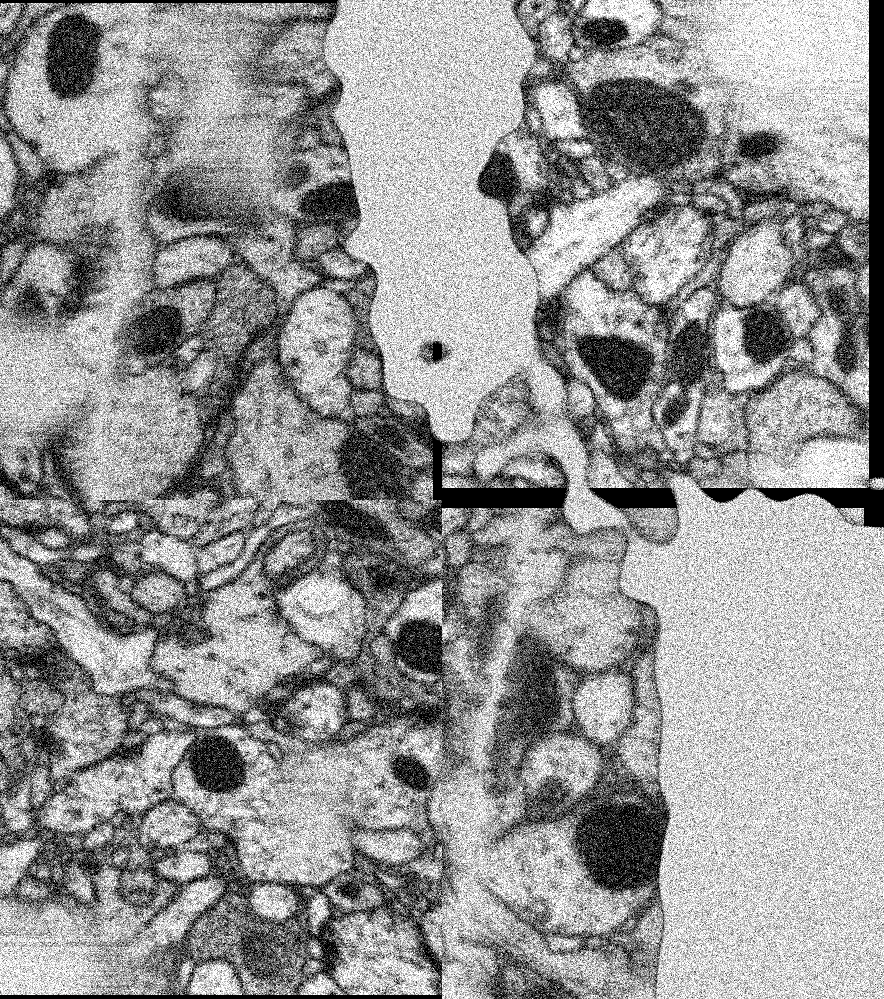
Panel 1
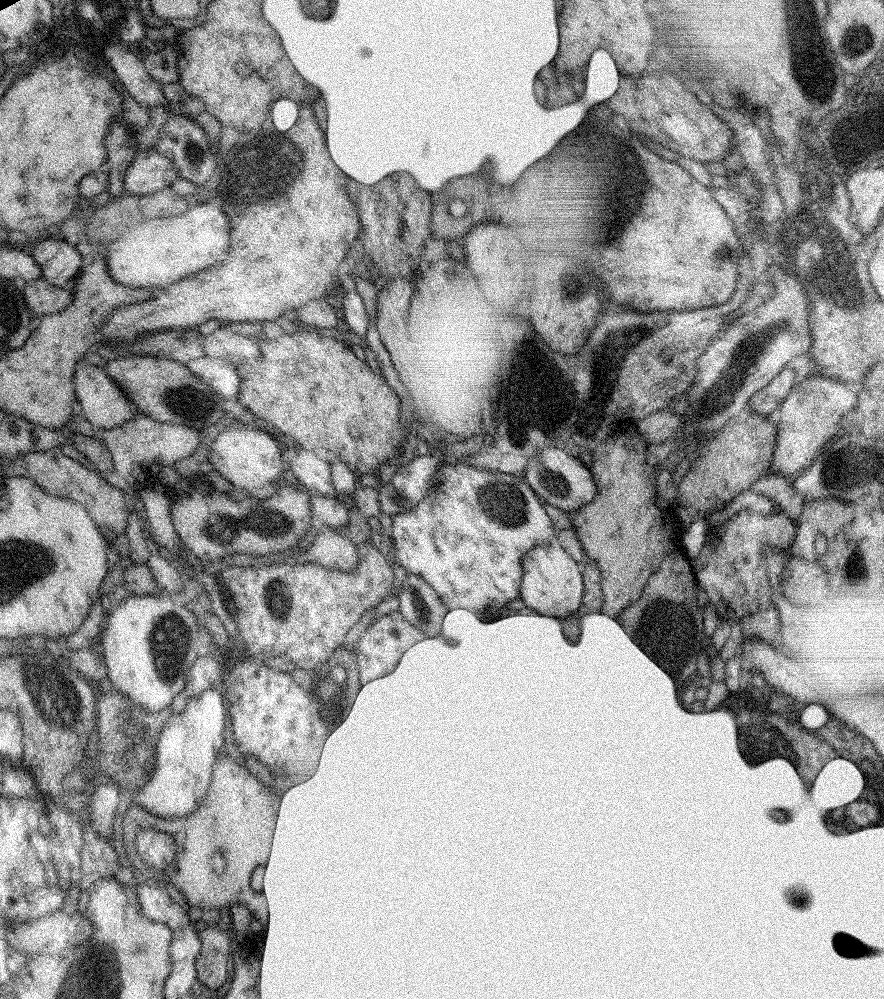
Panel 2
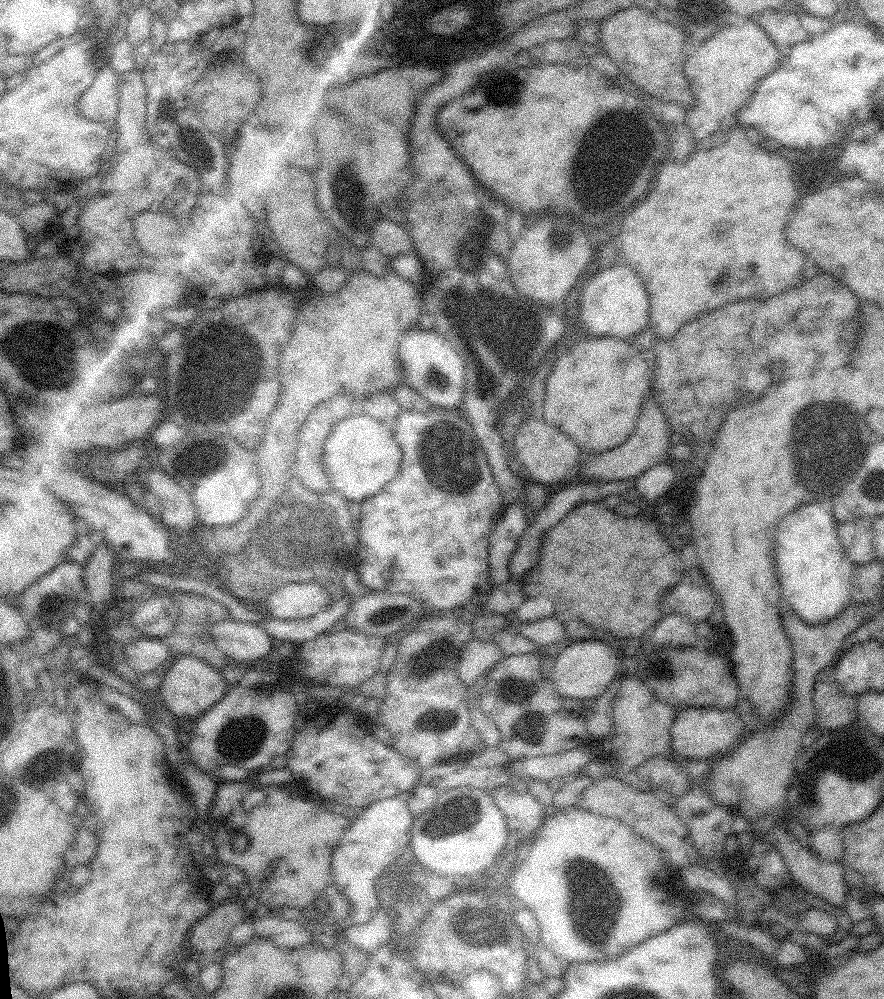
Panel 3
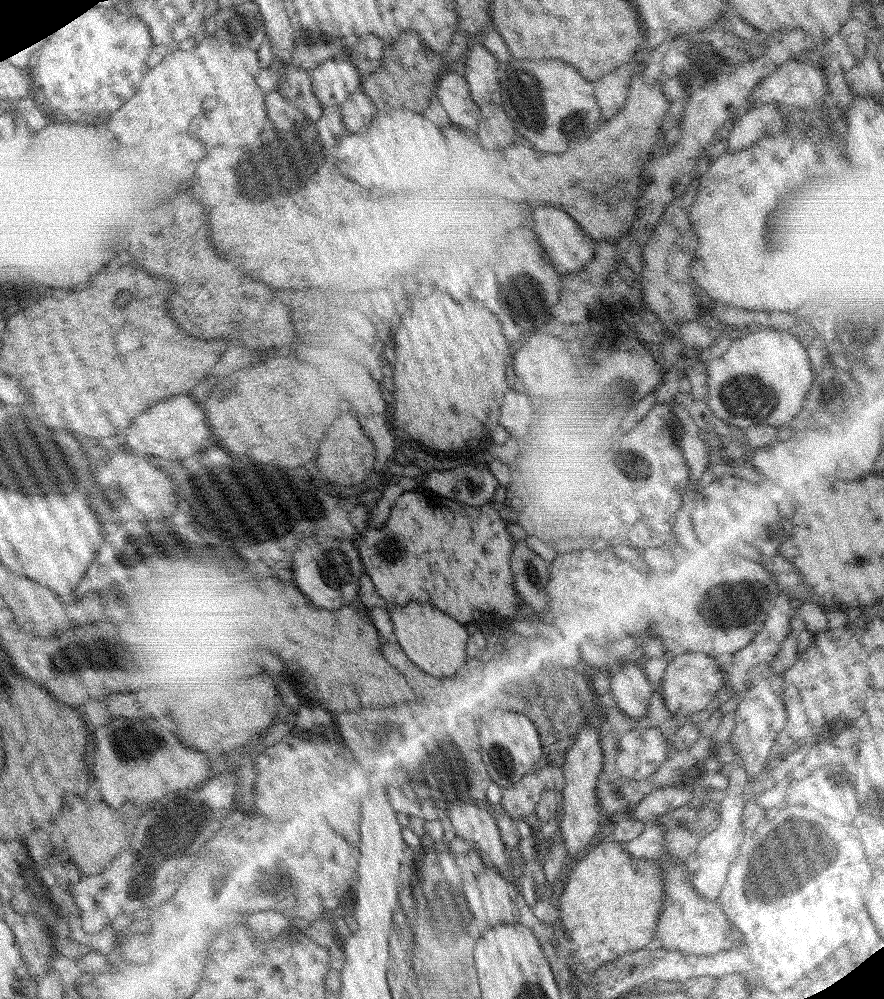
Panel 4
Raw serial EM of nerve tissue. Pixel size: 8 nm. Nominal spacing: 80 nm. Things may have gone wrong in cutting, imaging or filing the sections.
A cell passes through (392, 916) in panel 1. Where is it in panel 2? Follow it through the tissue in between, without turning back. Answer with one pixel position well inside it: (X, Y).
(464, 549)

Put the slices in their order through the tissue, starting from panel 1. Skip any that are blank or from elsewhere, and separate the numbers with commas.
1, 4, 2, 3

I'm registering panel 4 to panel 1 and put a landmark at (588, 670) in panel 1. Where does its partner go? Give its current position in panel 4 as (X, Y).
(213, 435)

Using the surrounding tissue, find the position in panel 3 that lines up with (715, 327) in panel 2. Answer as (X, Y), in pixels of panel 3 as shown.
(416, 141)

